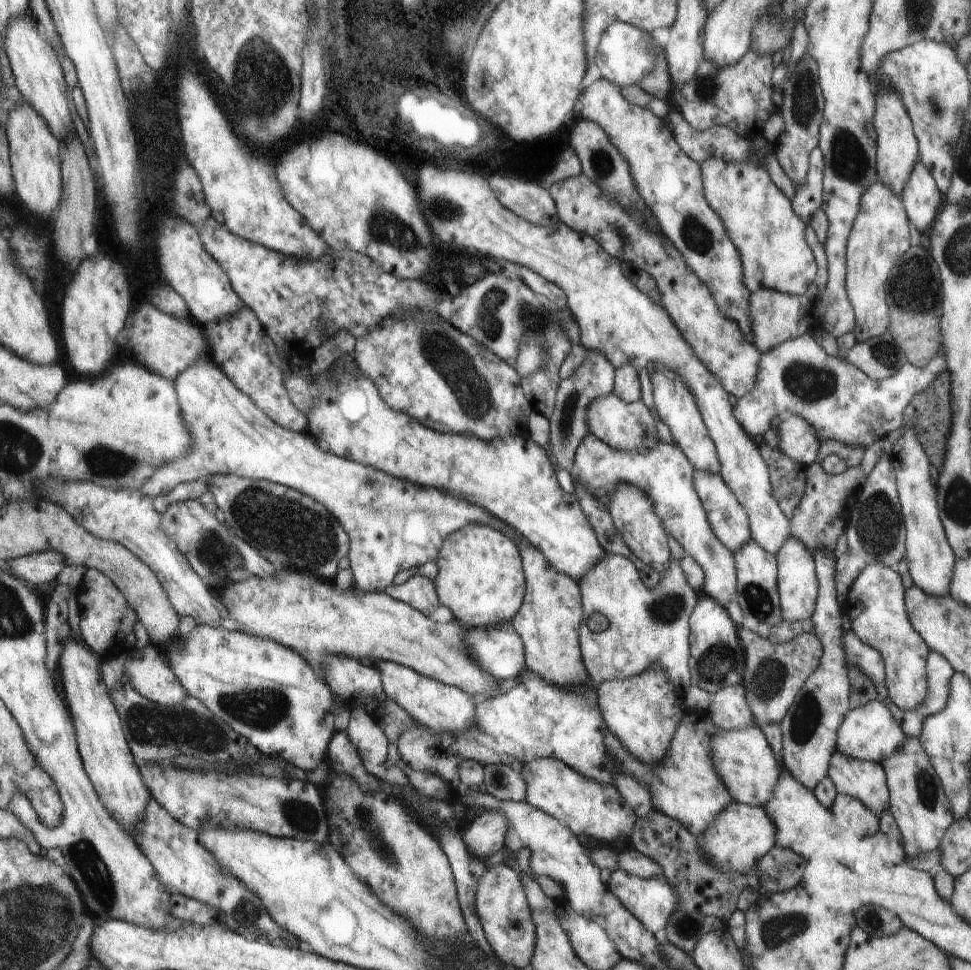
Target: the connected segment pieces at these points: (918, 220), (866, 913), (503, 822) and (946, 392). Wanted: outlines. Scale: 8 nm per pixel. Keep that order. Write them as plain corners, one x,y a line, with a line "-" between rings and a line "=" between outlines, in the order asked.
915,162
911,176
907,178
907,184
903,186
901,200
911,220
911,226
915,230
915,236
921,230
927,232
933,226
935,214
941,212
943,194
937,188
933,174
921,162
=
859,906
859,910
855,910
855,924
875,938
891,936
903,926
901,920
893,912
883,910
883,906
=
481,812
467,822
467,828
463,830
463,844
473,858
485,860
505,848
507,830
507,818
503,814
=
943,370
931,382
931,386
927,386
919,394
915,394
915,398
911,398
911,402
903,410
905,426
911,426
915,430
919,446
923,446
929,462
935,466
937,472
943,466
943,454
945,454
945,444
947,444
949,432
951,432
951,420
953,420
953,412
951,412
951,378
949,378
949,372

